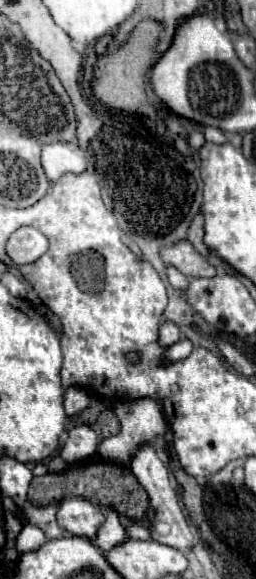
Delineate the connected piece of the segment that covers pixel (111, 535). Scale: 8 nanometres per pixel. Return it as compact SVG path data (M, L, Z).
M109 507L109 511L107 511L107 521L99 527L97 537L95 537L91 543L93 543L97 549L101 549L103 553L107 553L109 549L113 549L113 545L125 541L125 537L127 537L127 533L125 533L125 529L123 529L123 525L121 525L121 521L119 521L119 513L117 513L113 507Z

